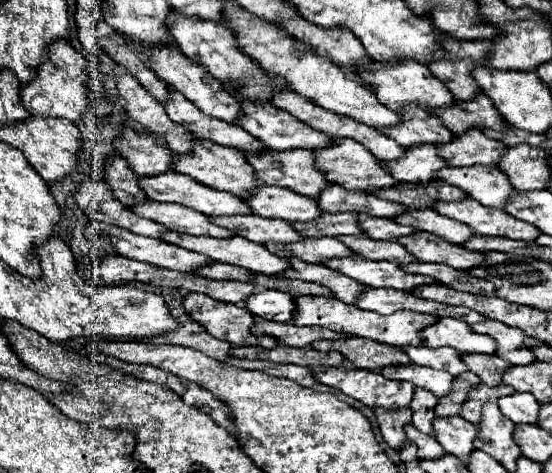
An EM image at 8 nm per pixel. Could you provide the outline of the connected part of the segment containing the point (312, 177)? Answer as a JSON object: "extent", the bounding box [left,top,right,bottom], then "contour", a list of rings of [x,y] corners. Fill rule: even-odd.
{"extent":[245,149,331,199],"contour":[[[269,149],[261,155],[245,157],[253,169],[257,169],[257,177],[261,177],[265,185],[287,187],[311,199],[317,199],[325,187],[331,185],[325,173],[317,169],[313,149],[291,149],[289,153],[273,153]]]}

